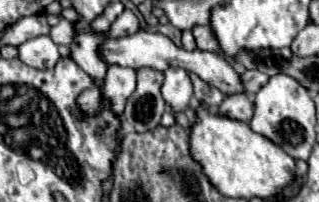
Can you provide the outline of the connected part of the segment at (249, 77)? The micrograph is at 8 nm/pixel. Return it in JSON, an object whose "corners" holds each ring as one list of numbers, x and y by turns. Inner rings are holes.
{"corners":[[245,70,241,74,241,80,245,84,245,94,247,96,255,96,261,90,261,86,267,84,267,78,269,76,263,74,263,72,259,72,259,70]]}

